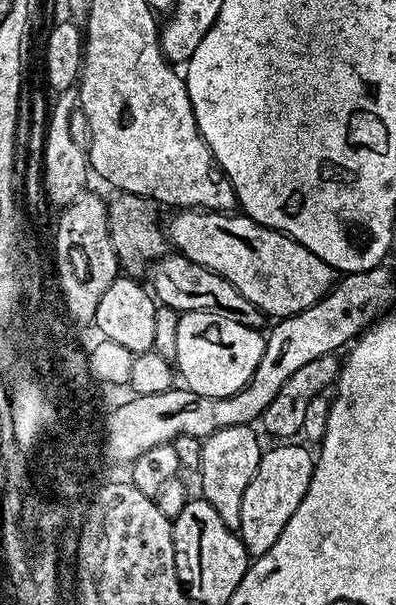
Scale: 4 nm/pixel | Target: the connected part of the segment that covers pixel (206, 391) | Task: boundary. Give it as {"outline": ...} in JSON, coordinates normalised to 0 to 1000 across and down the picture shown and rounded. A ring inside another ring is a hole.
{"outline":[[[538,516],[455,517],[447,536],[447,588],[439,603],[470,643],[530,658],[583,658],[649,615],[669,582],[672,557],[641,539],[598,536]]]}

